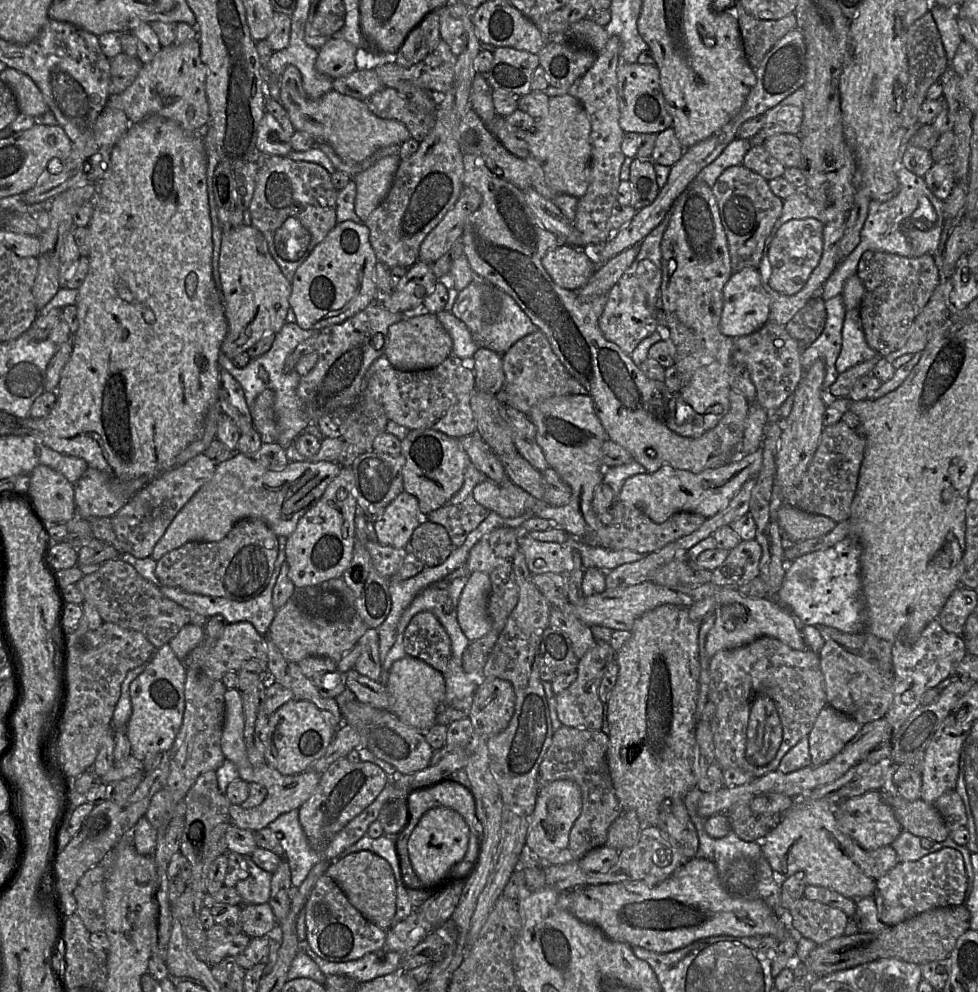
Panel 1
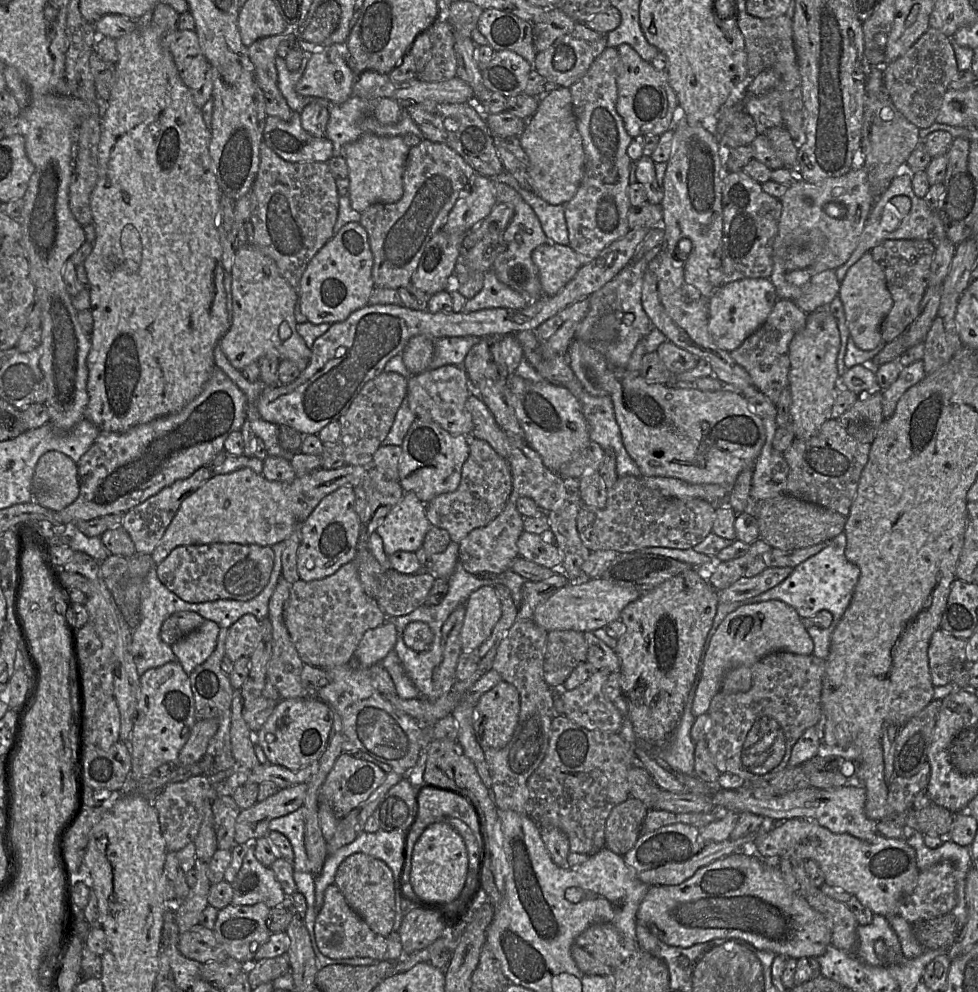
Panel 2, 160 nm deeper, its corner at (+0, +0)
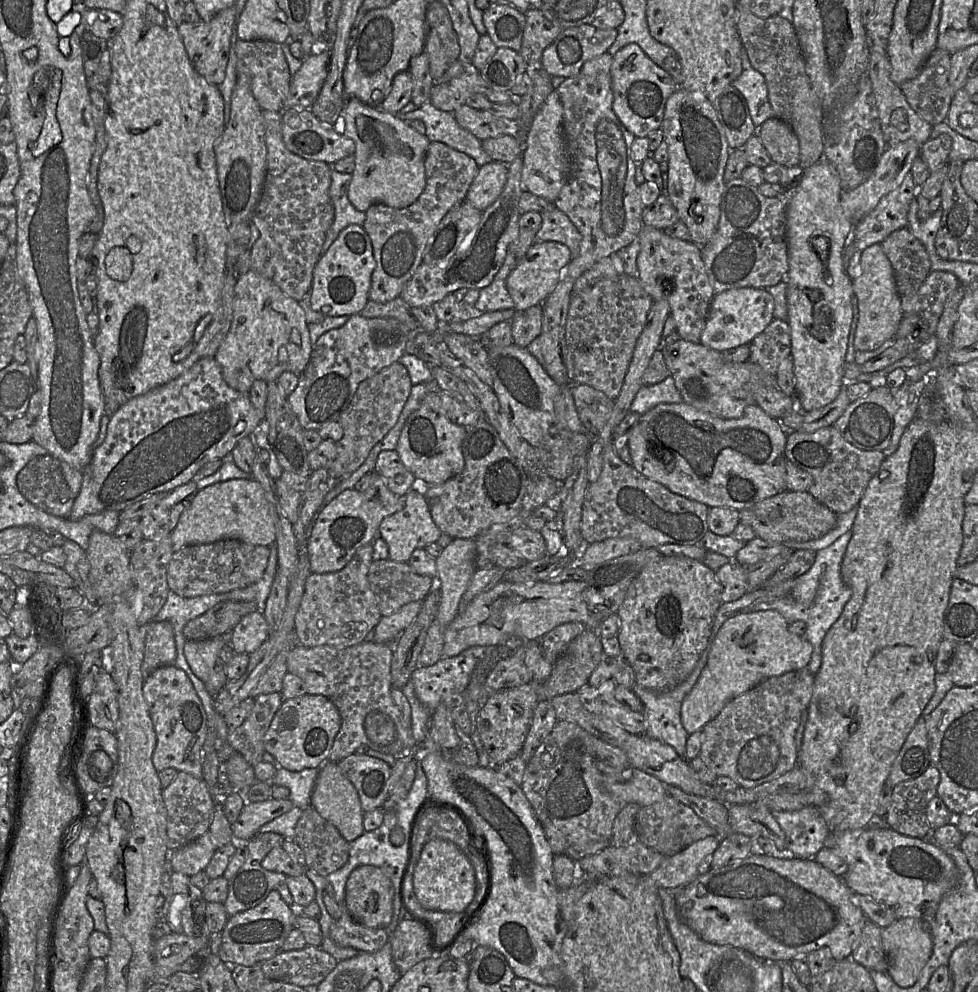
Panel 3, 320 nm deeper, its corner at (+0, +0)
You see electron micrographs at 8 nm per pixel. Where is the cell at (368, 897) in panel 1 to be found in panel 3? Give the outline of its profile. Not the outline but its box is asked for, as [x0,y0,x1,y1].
[345,865,394,928]

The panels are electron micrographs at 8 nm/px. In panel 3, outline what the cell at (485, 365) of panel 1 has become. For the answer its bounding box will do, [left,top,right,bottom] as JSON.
[511,303,543,348]

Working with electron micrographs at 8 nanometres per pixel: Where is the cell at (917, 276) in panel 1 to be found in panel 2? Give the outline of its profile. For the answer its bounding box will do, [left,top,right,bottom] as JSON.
[870,240,935,343]

